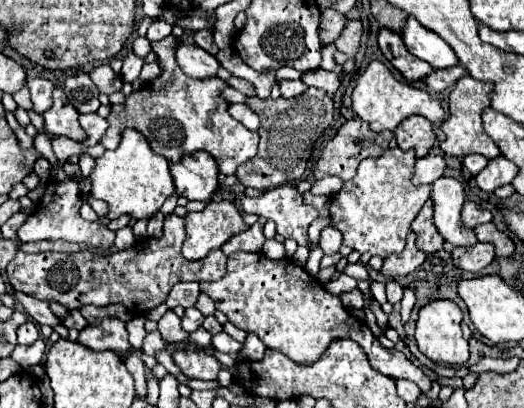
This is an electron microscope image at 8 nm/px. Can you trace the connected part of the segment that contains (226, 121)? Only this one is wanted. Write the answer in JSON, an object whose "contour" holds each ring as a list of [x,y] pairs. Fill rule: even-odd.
{"contour":[[[167,35],[161,41],[153,41],[153,53],[159,59],[161,75],[151,81],[151,85],[135,91],[127,97],[123,105],[111,105],[107,117],[107,131],[101,139],[105,149],[115,149],[125,127],[133,127],[145,135],[151,149],[157,155],[163,155],[169,163],[179,163],[191,151],[207,151],[215,157],[219,171],[225,175],[235,175],[237,167],[249,161],[257,153],[259,135],[249,131],[245,125],[235,121],[229,113],[229,103],[223,97],[223,91],[229,87],[223,79],[203,79],[195,81],[187,77],[175,61],[175,51],[181,45],[181,39]]]}

